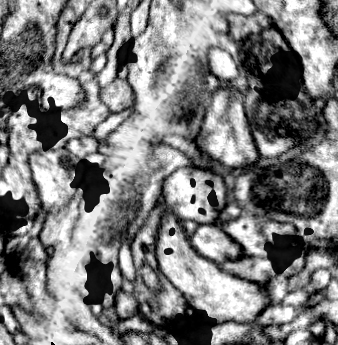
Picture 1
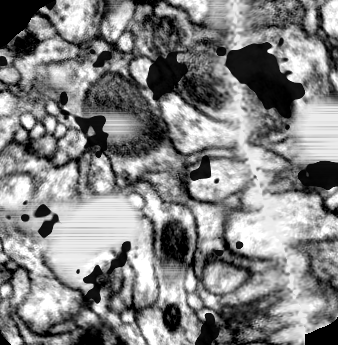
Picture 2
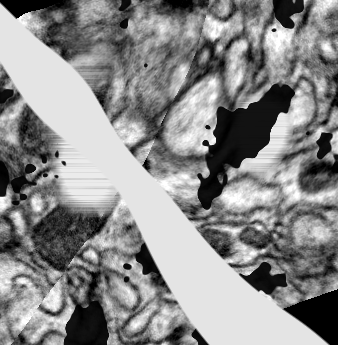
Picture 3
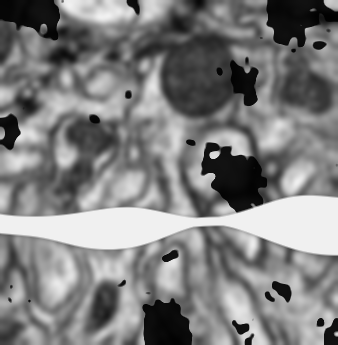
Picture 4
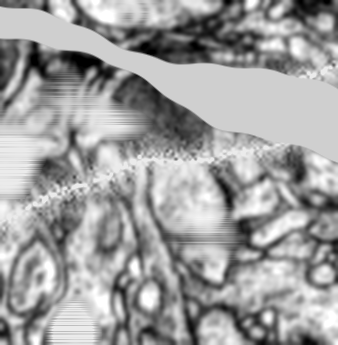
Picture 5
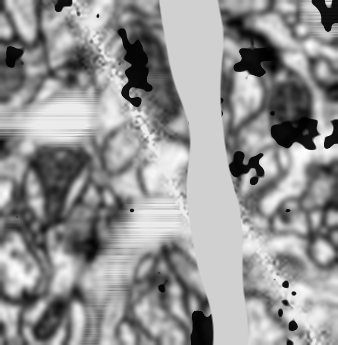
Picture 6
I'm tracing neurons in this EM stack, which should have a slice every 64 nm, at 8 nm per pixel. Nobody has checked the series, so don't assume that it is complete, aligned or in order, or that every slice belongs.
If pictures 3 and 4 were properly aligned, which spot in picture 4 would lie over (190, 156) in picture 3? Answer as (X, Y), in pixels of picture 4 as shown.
(194, 156)

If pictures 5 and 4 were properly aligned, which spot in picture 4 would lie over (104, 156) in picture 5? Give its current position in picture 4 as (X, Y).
(156, 124)

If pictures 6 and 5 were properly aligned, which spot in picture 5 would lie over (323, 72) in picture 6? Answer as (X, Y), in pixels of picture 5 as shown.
(302, 50)

